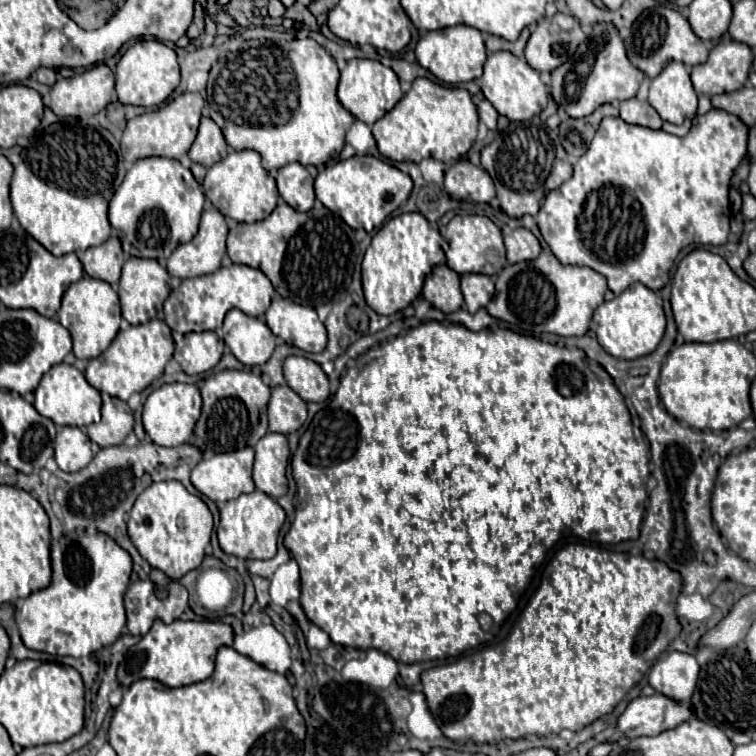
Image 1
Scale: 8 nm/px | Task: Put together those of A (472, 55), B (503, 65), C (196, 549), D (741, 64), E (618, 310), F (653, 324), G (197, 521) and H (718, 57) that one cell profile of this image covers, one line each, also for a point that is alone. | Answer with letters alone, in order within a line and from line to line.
A
B
C G
D H
E F

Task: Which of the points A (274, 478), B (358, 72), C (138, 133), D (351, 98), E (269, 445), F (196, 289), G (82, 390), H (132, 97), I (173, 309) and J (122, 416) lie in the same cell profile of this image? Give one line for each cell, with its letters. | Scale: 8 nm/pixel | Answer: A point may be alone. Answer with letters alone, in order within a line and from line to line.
A E
B D
C
F I
G
H
J

